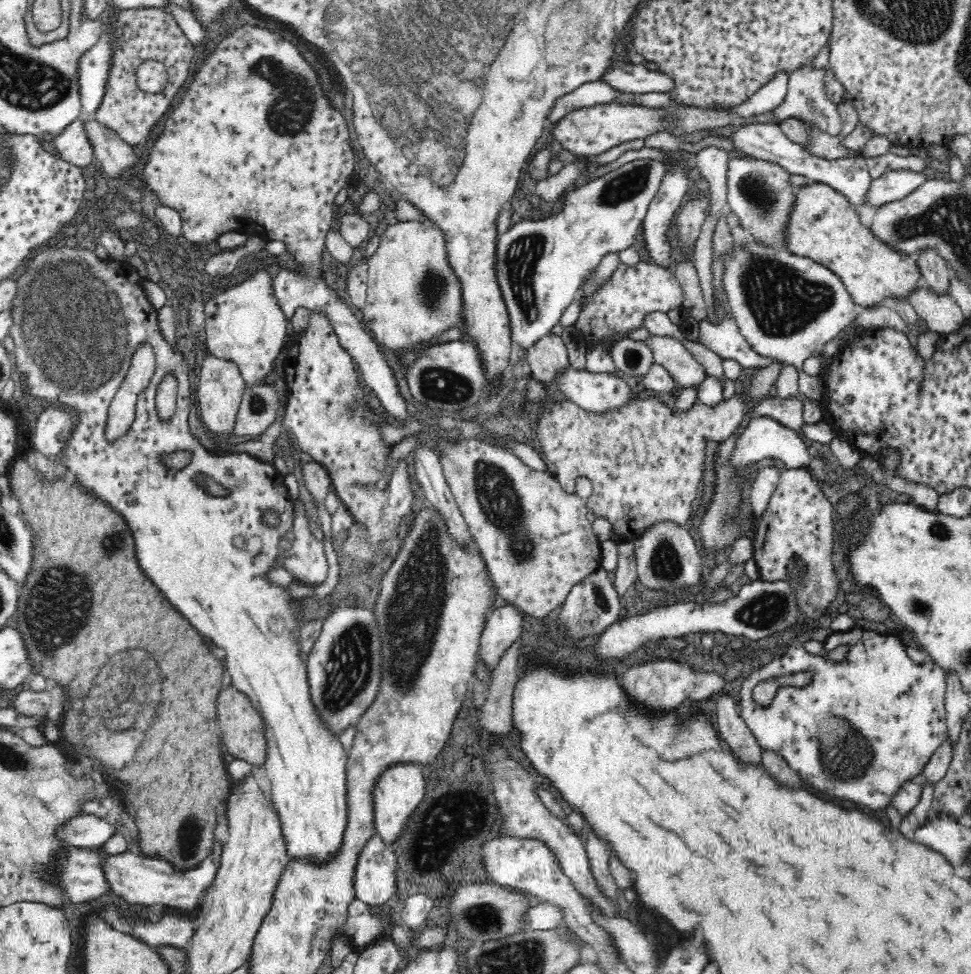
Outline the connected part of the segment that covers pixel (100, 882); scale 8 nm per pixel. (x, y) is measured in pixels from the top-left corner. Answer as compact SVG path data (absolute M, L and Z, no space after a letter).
M70 848L67 858L60 864L60 873L67 898L72 903L90 902L110 894L111 886L104 872L108 855L103 848Z

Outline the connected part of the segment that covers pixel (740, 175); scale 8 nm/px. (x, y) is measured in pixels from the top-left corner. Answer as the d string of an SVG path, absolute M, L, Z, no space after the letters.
M756 158L729 161L727 171L727 209L736 218L753 241L768 250L788 250L788 236L791 235L791 214L796 210L800 190L792 188L788 180L792 173L784 166Z

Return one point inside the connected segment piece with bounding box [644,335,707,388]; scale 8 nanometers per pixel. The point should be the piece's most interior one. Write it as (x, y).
(669, 352)

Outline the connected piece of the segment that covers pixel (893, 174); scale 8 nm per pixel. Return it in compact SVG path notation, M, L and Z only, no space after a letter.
M893 169L874 179L868 192L868 205L878 208L884 204L904 200L927 182L922 172L914 169Z

